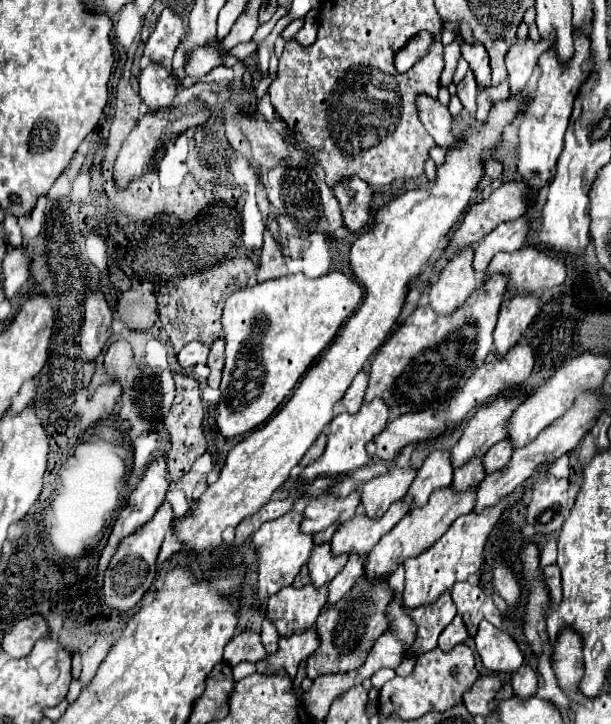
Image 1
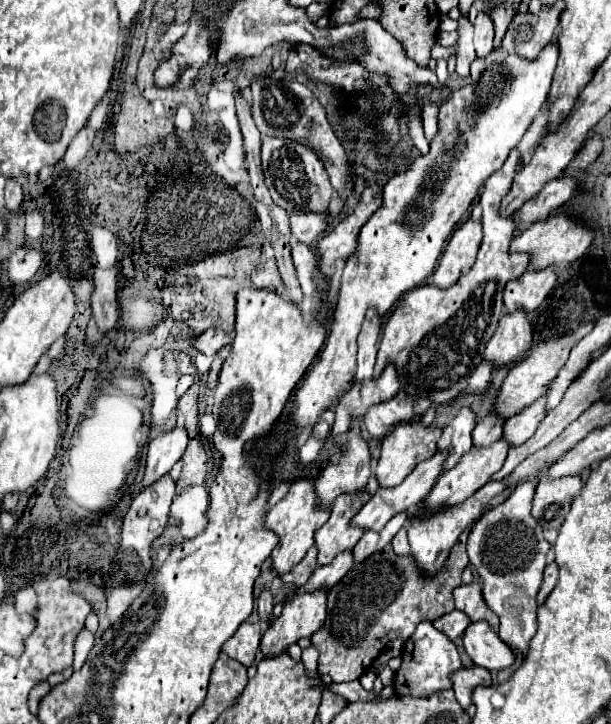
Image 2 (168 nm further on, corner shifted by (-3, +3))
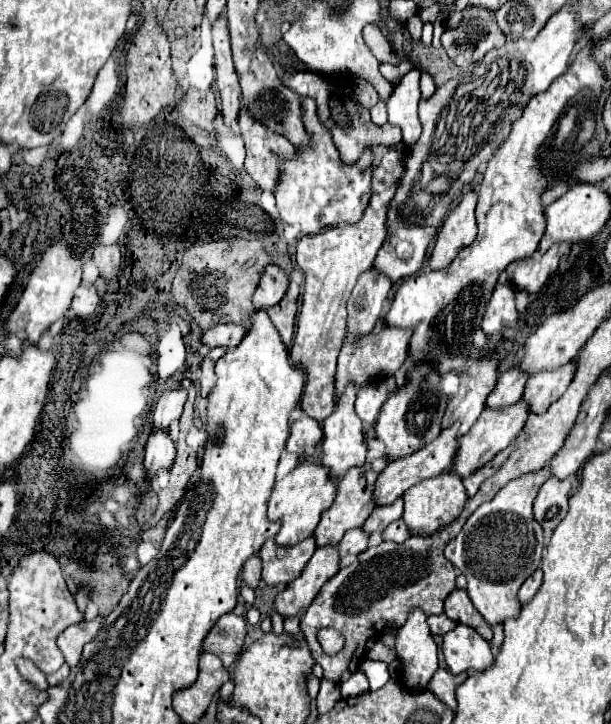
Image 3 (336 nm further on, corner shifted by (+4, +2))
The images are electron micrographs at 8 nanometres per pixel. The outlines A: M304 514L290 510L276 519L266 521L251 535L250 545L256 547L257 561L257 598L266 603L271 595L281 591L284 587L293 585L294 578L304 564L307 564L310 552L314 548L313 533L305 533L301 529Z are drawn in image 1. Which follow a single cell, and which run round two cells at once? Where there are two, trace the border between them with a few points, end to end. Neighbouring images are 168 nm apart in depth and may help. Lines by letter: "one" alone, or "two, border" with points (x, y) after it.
A: one

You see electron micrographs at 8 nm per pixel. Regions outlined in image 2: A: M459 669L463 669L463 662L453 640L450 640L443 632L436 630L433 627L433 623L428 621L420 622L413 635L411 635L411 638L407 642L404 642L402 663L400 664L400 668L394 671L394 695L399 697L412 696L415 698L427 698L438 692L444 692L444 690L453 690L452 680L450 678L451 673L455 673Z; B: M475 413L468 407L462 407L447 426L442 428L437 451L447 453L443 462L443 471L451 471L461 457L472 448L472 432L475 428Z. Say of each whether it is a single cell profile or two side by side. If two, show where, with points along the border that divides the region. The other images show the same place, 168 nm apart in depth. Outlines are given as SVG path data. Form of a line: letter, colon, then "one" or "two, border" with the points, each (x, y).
A: one
B: one

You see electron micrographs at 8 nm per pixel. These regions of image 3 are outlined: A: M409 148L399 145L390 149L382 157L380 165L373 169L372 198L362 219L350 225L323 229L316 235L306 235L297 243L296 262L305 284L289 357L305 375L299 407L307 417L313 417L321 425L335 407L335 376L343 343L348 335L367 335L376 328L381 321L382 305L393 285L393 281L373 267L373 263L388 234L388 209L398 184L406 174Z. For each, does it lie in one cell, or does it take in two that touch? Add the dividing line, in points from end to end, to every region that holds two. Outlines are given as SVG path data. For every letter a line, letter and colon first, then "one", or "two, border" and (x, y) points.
A: two, border (372, 267), (369, 267), (357, 277), (355, 285), (347, 296), (346, 331), (348, 334)

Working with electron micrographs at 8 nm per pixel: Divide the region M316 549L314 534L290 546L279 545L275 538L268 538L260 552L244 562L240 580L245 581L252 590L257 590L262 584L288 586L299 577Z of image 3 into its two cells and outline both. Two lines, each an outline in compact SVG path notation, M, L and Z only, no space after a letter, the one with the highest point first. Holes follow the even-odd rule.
M314 534L290 546L279 545L275 538L268 538L257 553L261 559L262 584L270 587L288 586L299 577L316 549Z
M258 554L249 557L244 562L243 568L240 574L240 580L245 581L252 590L257 590L262 585L261 582L261 559Z

